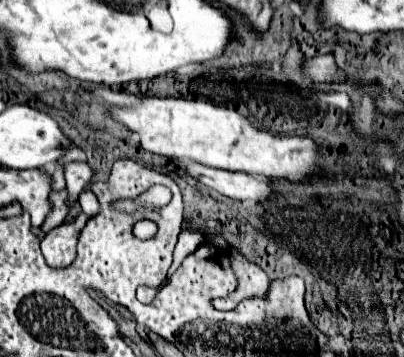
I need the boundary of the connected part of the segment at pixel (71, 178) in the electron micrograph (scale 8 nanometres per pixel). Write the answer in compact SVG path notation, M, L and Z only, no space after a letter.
M80 161L64 163L64 179L66 179L66 187L68 187L66 203L76 203L76 195L80 195L80 191L84 187L88 187L90 175L92 175L92 169L88 163L80 163Z

